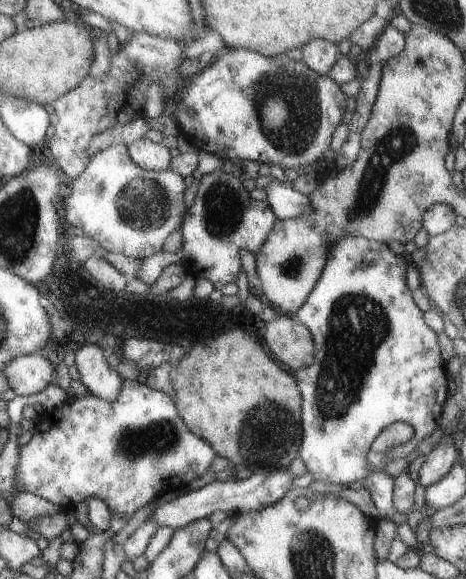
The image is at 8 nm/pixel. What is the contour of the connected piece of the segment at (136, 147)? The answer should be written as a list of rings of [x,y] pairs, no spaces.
[[[142,137],[129,145],[130,158],[134,164],[149,171],[161,171],[171,165],[168,150],[162,143],[154,143]]]

